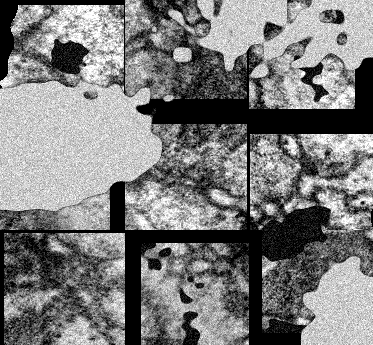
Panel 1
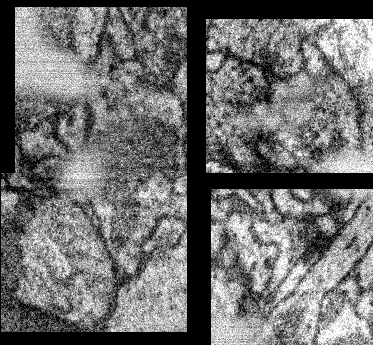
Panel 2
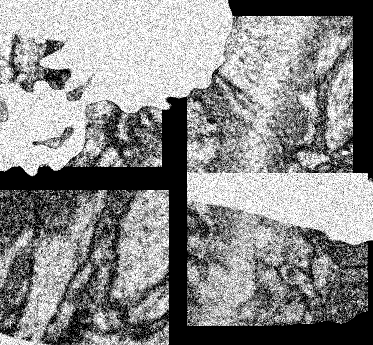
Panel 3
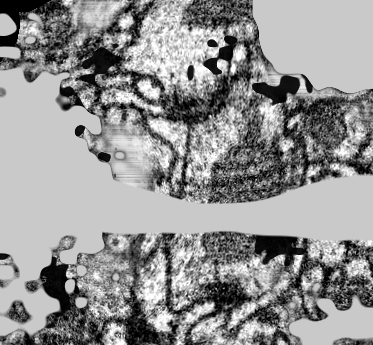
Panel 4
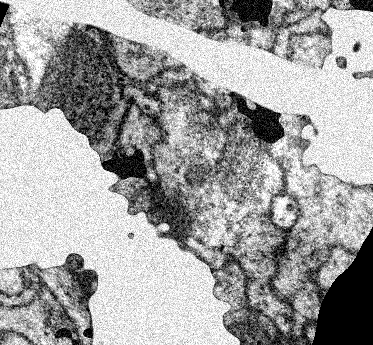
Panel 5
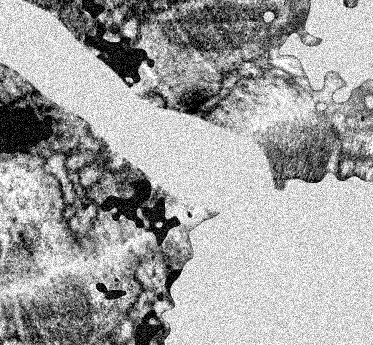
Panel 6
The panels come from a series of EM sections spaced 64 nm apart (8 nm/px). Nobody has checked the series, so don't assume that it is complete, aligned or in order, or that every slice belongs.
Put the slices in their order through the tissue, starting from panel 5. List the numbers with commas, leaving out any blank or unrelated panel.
5, 1, 6, 4, 3, 2

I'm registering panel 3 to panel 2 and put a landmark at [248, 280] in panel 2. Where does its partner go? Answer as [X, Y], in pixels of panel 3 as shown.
[120, 290]

